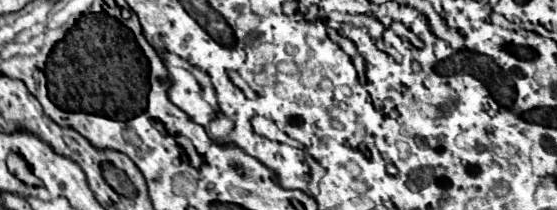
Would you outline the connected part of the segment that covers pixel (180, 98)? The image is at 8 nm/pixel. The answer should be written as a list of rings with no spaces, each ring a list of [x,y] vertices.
[[[169,67],[167,71],[171,79],[171,87],[167,89],[169,101],[185,111],[193,123],[209,129],[209,123],[215,119],[215,111],[201,99],[199,83],[193,79],[193,75],[185,73],[185,69]]]

